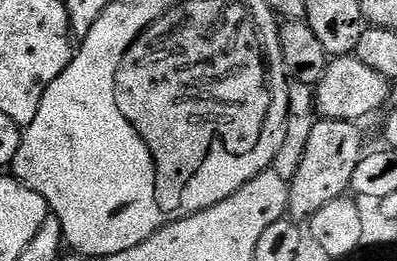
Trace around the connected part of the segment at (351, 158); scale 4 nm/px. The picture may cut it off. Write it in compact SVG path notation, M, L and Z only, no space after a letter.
M321 118L311 128L311 137L307 140L307 148L303 148L303 160L299 160L299 170L288 182L289 209L288 213L294 219L308 220L313 217L323 204L331 204L331 200L346 197L350 193L351 176L355 176L355 168L359 164L363 147L361 147L361 129L356 122L344 122L334 118Z

